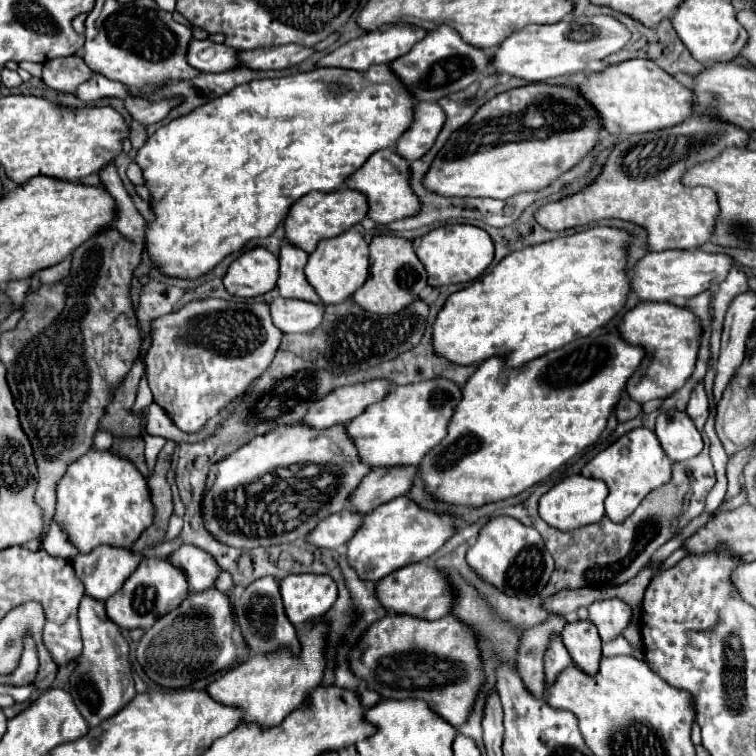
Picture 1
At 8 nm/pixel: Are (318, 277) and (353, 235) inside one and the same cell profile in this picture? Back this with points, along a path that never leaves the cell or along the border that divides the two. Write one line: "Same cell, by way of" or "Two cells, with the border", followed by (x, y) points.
Same cell, by way of (324, 278), (342, 262), (342, 245)

